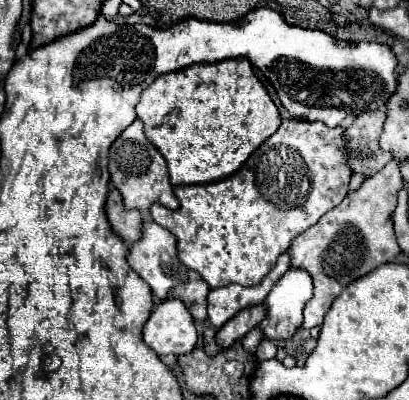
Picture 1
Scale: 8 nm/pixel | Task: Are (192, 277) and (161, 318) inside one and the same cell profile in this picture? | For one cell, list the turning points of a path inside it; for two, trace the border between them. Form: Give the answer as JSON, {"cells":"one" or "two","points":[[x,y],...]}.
{"cells":"two","points":[[168,299],[181,300],[194,319]]}

